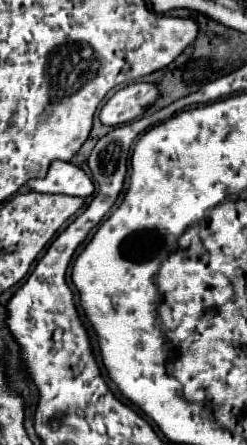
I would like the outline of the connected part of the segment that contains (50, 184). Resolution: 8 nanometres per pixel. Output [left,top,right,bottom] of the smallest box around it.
[28,161,94,197]

